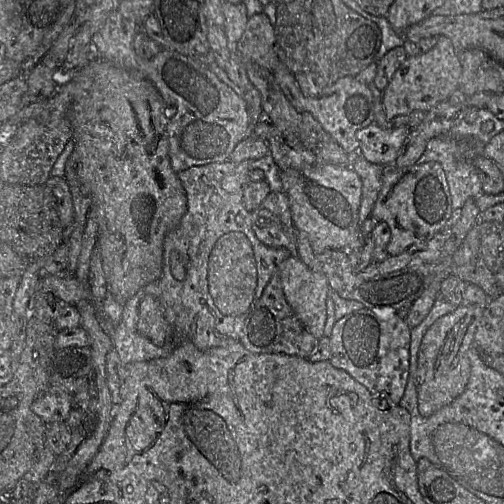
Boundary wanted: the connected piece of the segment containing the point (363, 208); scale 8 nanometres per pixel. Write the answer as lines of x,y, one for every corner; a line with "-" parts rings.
359,153
351,156
349,166
357,173
362,182
362,194
358,211
359,225
370,215
382,183
385,166
373,164

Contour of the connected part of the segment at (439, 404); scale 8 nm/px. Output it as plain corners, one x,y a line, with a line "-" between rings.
461,304
438,318
424,334
418,353
417,403
421,416
431,416
464,391
470,375
467,353
474,345
475,328
484,307
481,304

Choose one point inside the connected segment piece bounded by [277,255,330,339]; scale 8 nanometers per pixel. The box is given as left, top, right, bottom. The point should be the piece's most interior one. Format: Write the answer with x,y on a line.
306,291

